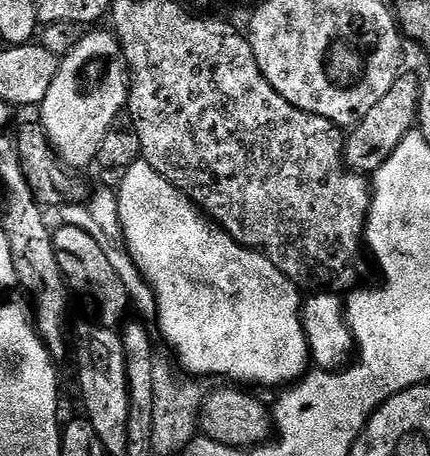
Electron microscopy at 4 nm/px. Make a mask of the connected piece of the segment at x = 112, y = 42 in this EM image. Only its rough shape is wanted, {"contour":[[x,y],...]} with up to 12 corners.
{"contour":[[110,30],[60,58],[39,122],[65,166],[96,160],[128,104]]}

